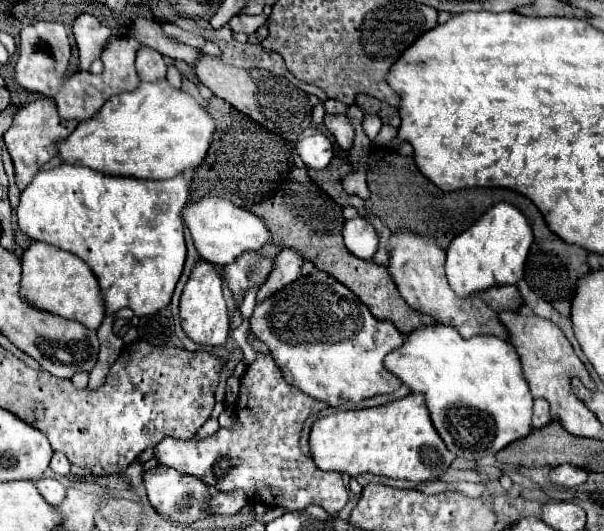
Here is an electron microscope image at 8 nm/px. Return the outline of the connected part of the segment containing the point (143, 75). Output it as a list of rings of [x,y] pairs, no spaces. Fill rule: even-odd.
[[[141,48],[137,54],[137,74],[143,82],[157,82],[165,78],[167,66],[163,56],[157,54],[153,48]]]

